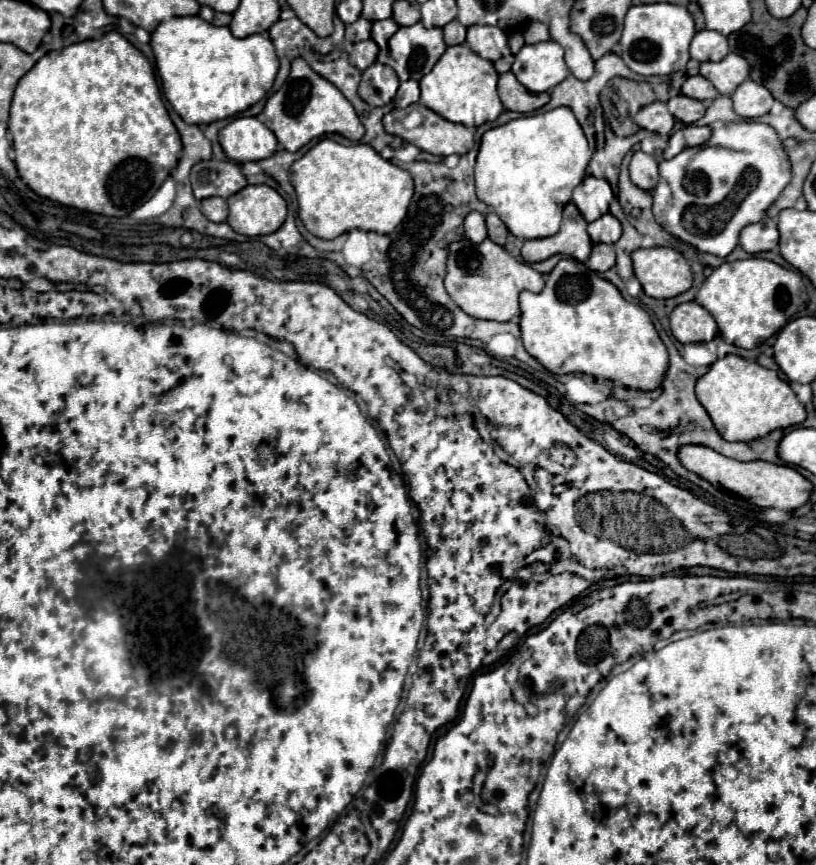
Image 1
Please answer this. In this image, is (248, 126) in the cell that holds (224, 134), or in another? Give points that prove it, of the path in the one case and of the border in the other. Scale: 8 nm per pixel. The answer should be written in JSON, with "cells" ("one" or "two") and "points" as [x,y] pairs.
{"cells":"one","points":[[236,126]]}

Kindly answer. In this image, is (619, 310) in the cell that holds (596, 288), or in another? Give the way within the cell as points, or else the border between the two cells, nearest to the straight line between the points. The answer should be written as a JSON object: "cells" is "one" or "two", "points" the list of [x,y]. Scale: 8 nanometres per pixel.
{"cells":"one","points":[[610,294]]}

